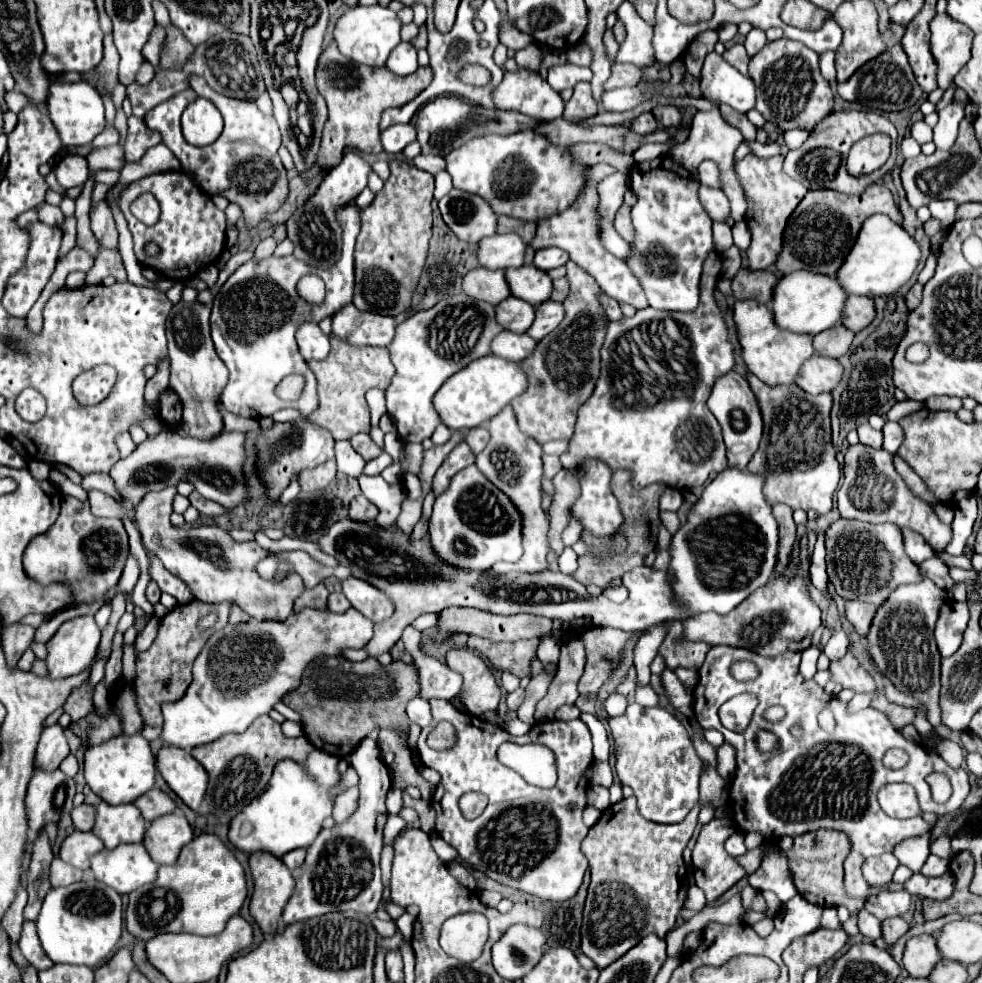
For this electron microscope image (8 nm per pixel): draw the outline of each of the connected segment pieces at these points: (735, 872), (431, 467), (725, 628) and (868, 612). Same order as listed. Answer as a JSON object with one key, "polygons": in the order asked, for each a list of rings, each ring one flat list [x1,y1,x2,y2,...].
{"polygons":[[[713,818,709,824,705,824,699,832,697,844,693,848,693,868,695,868,695,882,697,886,705,892,707,902,717,900,721,894,725,894,735,882,739,882,747,872,741,868,735,856,727,854,725,850,725,840,737,832,737,826,731,818]],[[455,432,447,444,443,444,443,446,433,446,431,450,425,450,425,460,423,460,423,470,421,470,423,494,427,494,427,490,429,490,429,482,431,482,431,478,435,476,437,468,441,466,441,462,445,460,447,452,451,452,453,446,455,446,457,442,461,442,461,440,463,440,463,434,461,434,461,432]],[[807,536,799,540,799,574,795,578,773,576,763,588,757,588,743,604,733,608,729,614,705,612,695,614,683,622,687,640,703,640,711,646,727,644,733,648,747,648,767,658,775,658,783,652,801,652,809,648,813,632,821,626,821,610,813,602,807,578,809,578,809,554,807,554]],[[849,600,845,614,849,618,849,622,855,626,855,630,865,636,869,626,871,626,871,618,875,616,877,606,875,604,867,604,867,602,859,602,859,600]]]}

